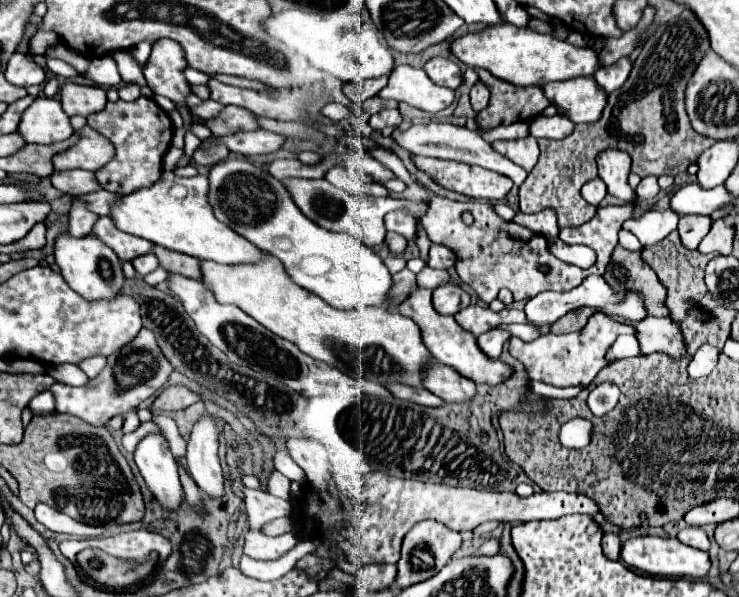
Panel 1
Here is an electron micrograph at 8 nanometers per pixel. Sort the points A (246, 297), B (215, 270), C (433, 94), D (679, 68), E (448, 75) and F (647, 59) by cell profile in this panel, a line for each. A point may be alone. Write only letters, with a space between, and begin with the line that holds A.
A B
C
D F
E

